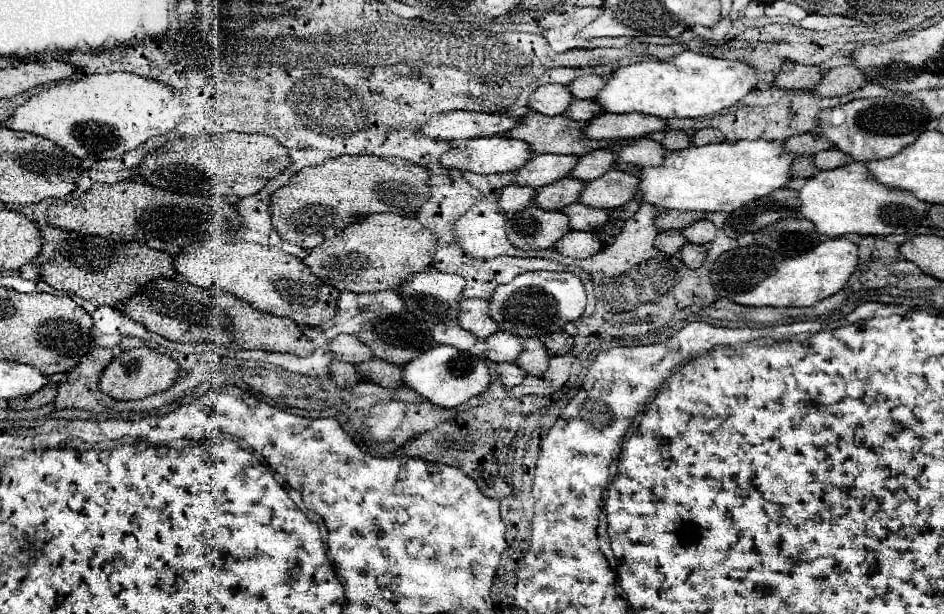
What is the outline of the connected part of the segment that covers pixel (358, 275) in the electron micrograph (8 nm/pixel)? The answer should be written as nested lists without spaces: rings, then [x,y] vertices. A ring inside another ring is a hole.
[[[372,214],[362,222],[310,250],[304,264],[326,284],[348,292],[398,290],[410,274],[424,272],[436,252],[436,234],[424,228],[416,218],[398,214]]]

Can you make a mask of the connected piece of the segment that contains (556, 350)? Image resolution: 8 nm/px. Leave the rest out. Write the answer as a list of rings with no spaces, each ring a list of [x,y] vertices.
[[[554,332],[554,334],[544,336],[544,344],[552,354],[566,354],[566,352],[570,352],[574,338],[568,336],[566,332]]]

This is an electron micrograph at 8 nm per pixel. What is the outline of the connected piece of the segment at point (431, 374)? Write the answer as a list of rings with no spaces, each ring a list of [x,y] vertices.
[[[434,346],[404,366],[404,382],[430,402],[442,408],[454,408],[468,402],[472,396],[486,392],[492,376],[488,364],[478,356],[472,356],[470,352],[462,352],[452,346]]]

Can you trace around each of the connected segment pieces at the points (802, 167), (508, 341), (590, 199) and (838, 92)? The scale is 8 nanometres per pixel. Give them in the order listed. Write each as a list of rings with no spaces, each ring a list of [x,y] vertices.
[[[796,156],[792,176],[794,176],[794,178],[810,178],[810,176],[814,176],[814,174],[816,174],[814,156]]]
[[[498,330],[486,342],[488,342],[488,350],[484,352],[482,358],[492,360],[492,362],[514,362],[520,356],[520,352],[522,352],[524,338],[514,336],[512,332]]]
[[[610,170],[586,184],[584,192],[580,194],[580,202],[586,206],[612,210],[632,200],[638,192],[638,184],[640,180],[636,176],[622,170]]]
[[[856,64],[832,68],[824,76],[824,84],[818,84],[814,88],[814,94],[818,96],[842,96],[848,92],[854,92],[856,88],[862,88],[868,84],[866,72],[856,68]]]

